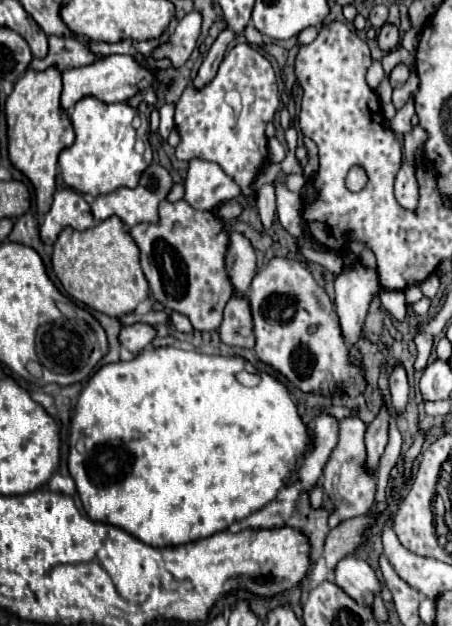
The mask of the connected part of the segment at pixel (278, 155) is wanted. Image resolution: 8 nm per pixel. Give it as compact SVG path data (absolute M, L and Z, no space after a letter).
M269 137L267 143L269 143L269 161L271 161L271 163L279 163L279 161L283 161L283 157L285 157L285 149L283 149L283 145L281 145L275 137Z

